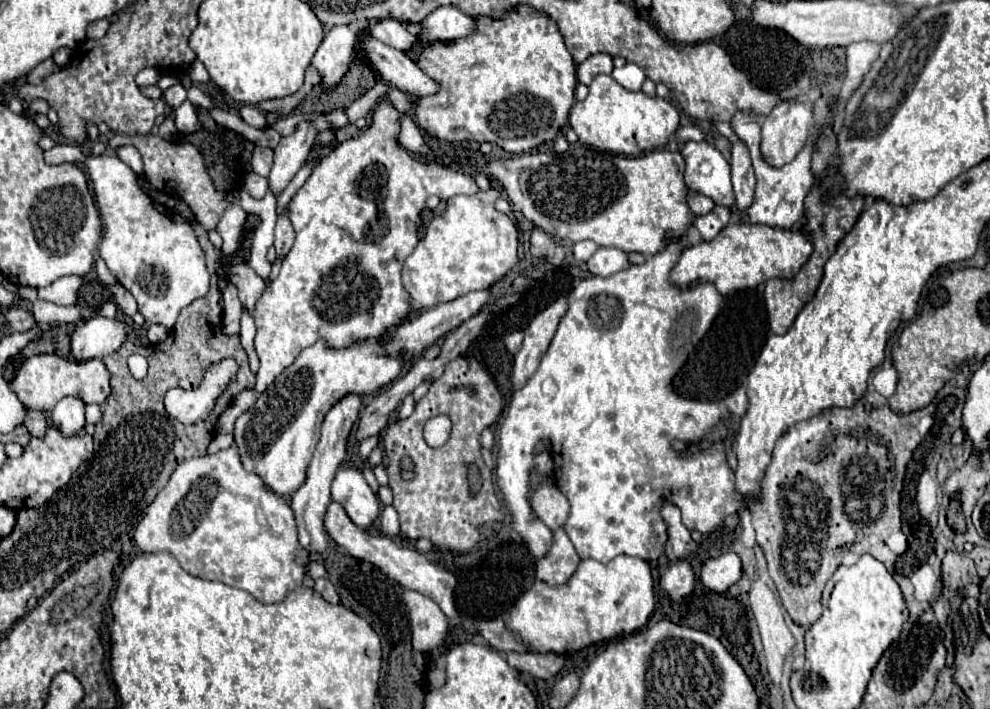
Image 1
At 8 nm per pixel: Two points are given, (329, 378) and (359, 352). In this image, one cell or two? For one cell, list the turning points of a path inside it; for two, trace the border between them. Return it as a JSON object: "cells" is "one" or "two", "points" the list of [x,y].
{"cells":"one","points":[[349,356]]}

